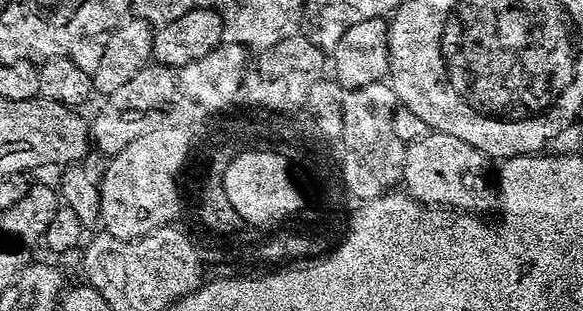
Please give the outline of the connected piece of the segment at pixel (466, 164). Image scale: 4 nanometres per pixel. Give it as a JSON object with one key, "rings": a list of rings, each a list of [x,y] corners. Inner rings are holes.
{"rings":[[[431,130],[425,138],[407,145],[401,184],[406,195],[418,200],[420,204],[446,206],[456,210],[475,210],[479,200],[487,200],[490,196],[492,199],[493,196],[492,181],[490,184],[482,176],[486,164],[489,164],[486,154],[469,146],[469,142],[453,138],[453,134]]]}

